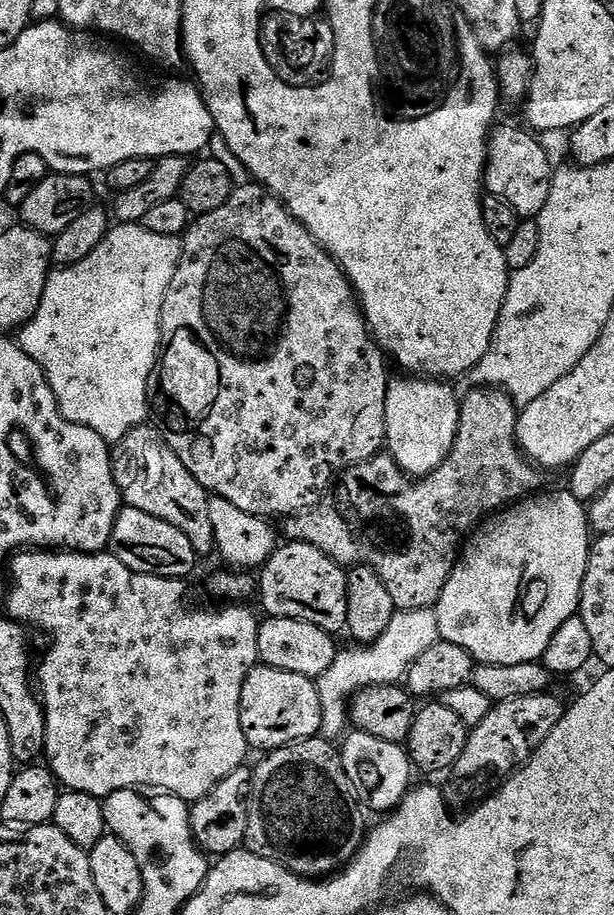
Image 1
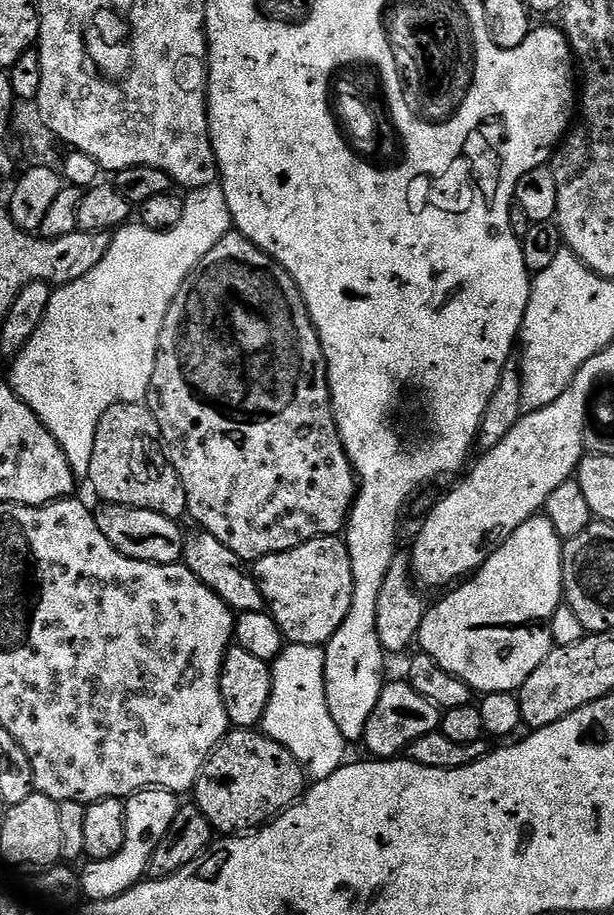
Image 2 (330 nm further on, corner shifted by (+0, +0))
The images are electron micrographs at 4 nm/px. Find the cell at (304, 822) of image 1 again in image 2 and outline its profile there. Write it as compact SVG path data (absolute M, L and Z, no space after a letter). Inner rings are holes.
M232 730L202 766L194 803L221 837L248 834L292 807L306 791L304 780L304 767L286 746L256 730Z

